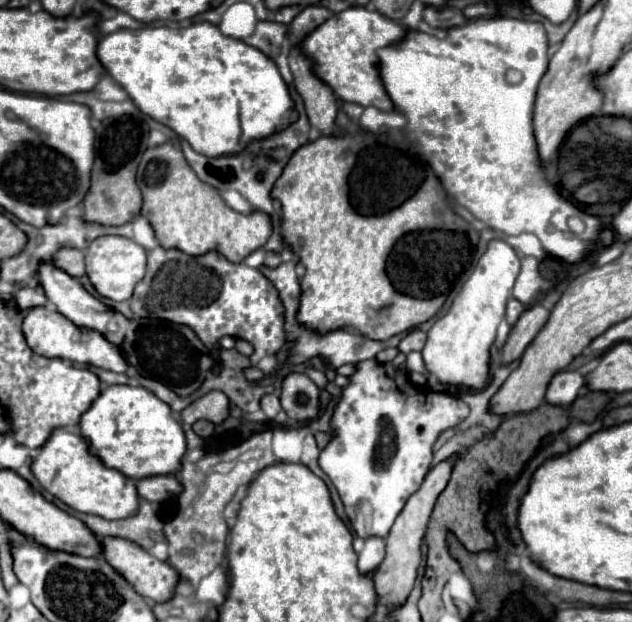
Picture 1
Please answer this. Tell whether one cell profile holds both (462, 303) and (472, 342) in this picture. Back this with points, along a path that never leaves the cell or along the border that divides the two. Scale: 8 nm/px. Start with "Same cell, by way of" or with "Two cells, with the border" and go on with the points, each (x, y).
Same cell, by way of (478, 330)

